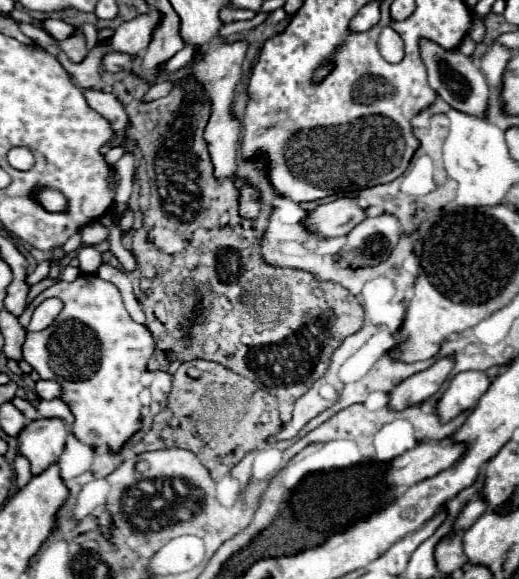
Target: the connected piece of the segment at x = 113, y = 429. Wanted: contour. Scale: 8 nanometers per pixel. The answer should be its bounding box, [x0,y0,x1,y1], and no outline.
[19,274,155,452]

